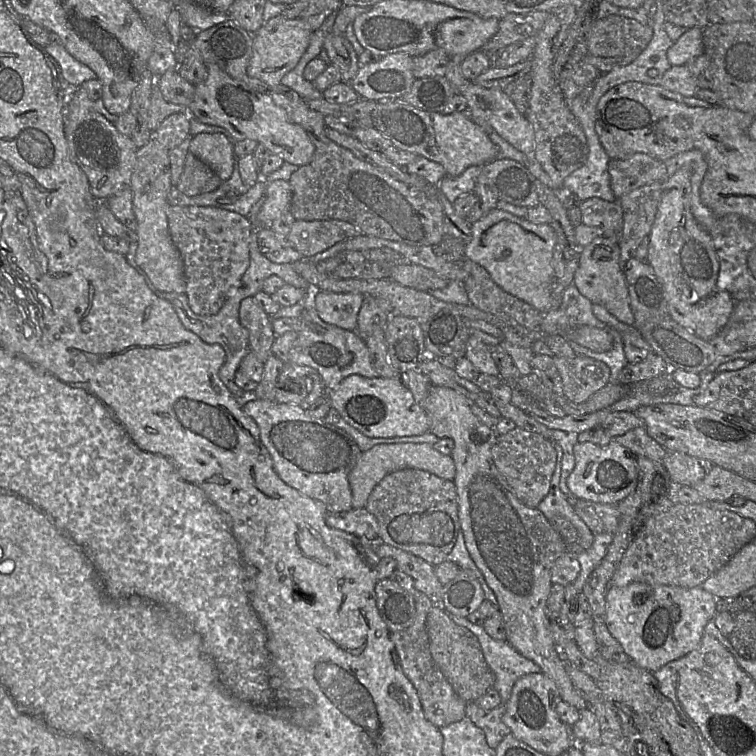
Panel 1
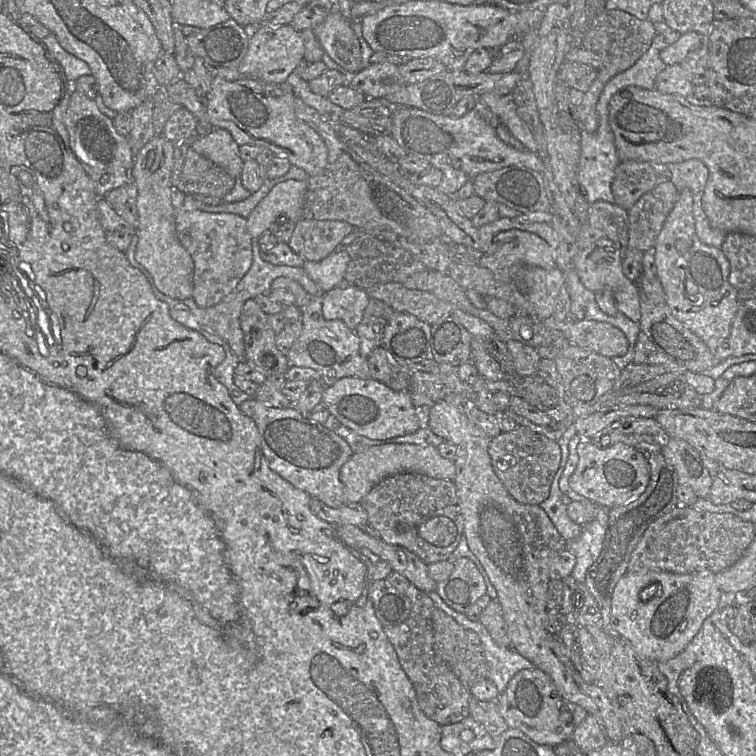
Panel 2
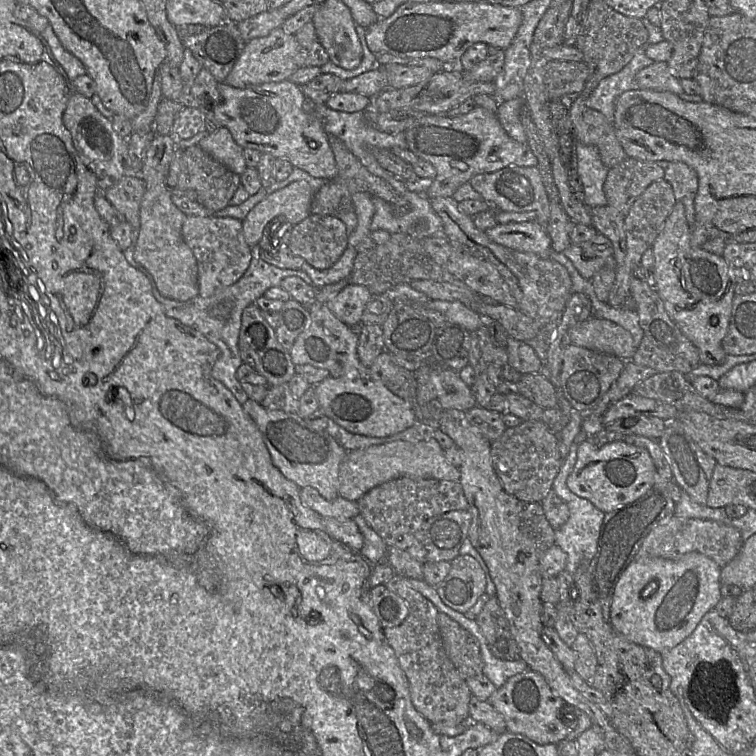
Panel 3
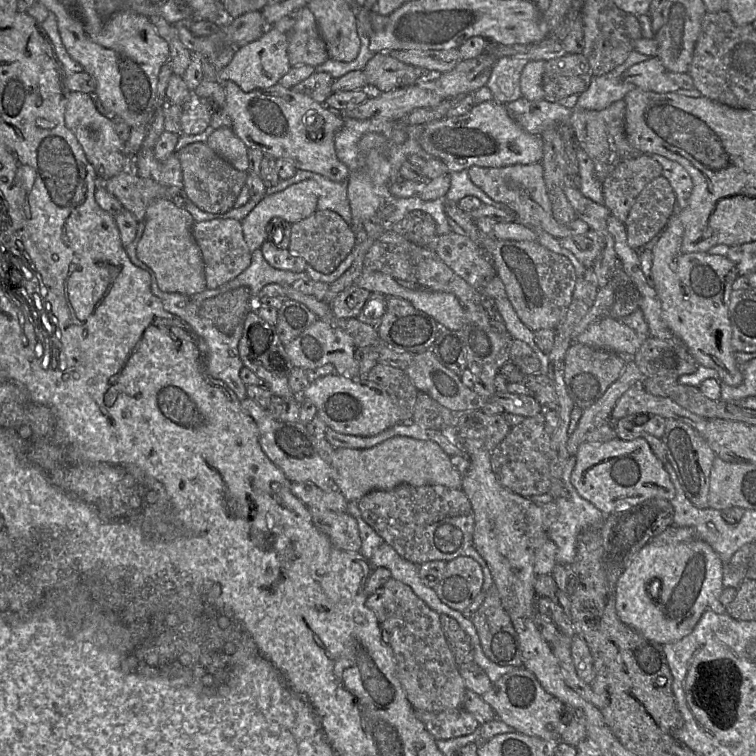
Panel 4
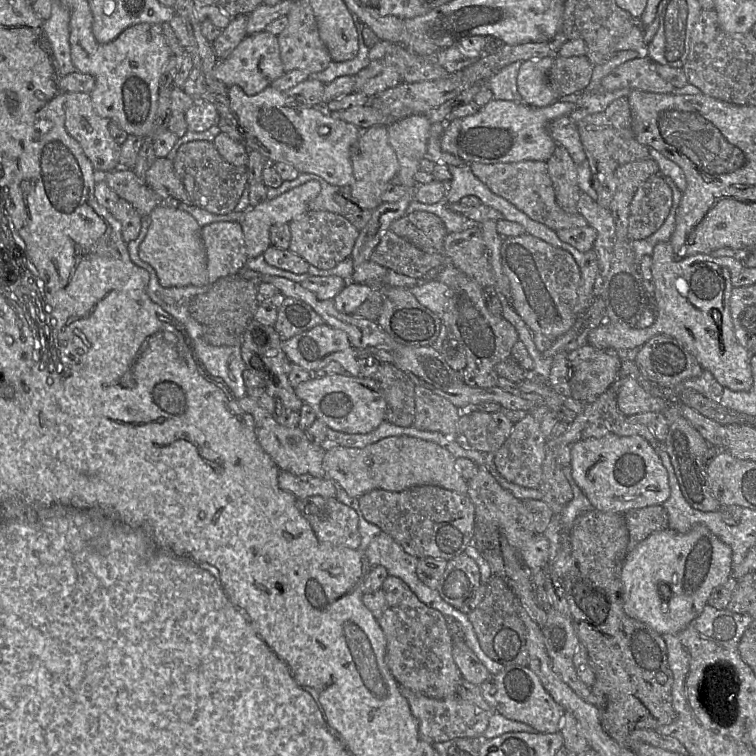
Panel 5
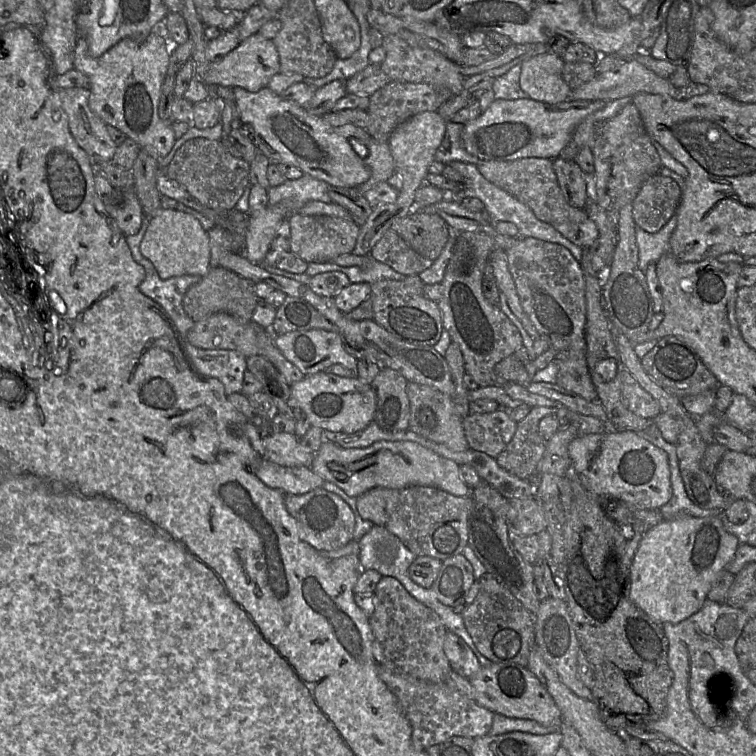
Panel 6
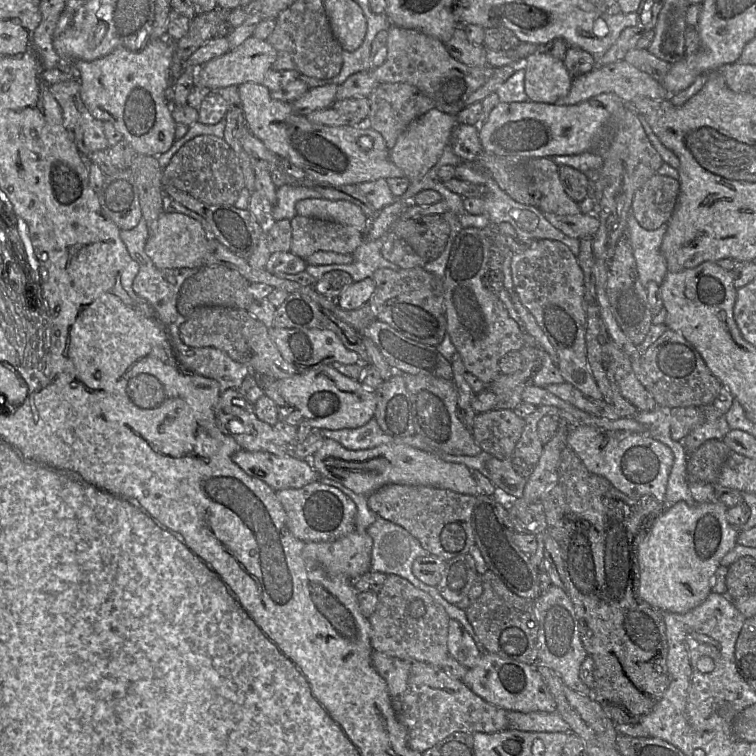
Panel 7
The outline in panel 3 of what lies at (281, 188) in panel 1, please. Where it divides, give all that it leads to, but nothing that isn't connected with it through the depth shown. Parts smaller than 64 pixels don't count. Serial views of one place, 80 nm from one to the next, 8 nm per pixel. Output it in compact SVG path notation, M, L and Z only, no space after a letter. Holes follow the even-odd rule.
M298 180L286 187L267 195L261 202L256 204L248 213L243 222L243 233L250 247L259 244L263 231L267 224L277 216L283 216L288 223L296 225L311 214L311 203L315 190L305 180Z

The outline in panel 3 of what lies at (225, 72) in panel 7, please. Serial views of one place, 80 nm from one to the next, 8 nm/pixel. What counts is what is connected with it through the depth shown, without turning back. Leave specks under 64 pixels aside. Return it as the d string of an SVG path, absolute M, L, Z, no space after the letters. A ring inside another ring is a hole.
M282 27L275 28L266 36L253 38L246 42L242 53L224 82L243 89L253 85L289 79L297 69L295 63L297 51L298 43L295 36L284 31Z

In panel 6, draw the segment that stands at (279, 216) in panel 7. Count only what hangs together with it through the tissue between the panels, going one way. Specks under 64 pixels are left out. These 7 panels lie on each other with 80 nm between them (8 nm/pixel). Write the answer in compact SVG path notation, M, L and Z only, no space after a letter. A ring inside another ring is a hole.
M304 174L299 179L287 179L279 186L268 188L268 205L281 203L286 206L287 220L289 220L308 201L332 203L329 189L330 185L327 182Z

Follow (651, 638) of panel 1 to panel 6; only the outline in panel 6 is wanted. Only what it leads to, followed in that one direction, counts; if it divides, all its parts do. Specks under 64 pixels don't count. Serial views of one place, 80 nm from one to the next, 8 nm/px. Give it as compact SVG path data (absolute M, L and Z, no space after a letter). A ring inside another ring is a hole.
M679 515L671 520L662 520L652 528L650 528L643 536L634 553L633 561L630 569L631 585L629 590L629 598L631 602L643 611L647 616L658 623L678 623L685 620L691 615L698 612L707 600L707 593L713 587L718 575L725 570L725 567L730 563L735 555L739 541L736 536L726 532L723 528L722 521L718 515L707 516L703 518L691 517L688 515Z

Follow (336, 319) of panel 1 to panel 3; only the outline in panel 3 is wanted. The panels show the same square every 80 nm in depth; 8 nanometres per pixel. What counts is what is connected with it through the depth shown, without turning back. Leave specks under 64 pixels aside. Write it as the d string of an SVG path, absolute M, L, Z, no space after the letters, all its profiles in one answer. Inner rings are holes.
M349 284L328 302L334 316L348 326L361 324L361 317L371 297L369 288Z

